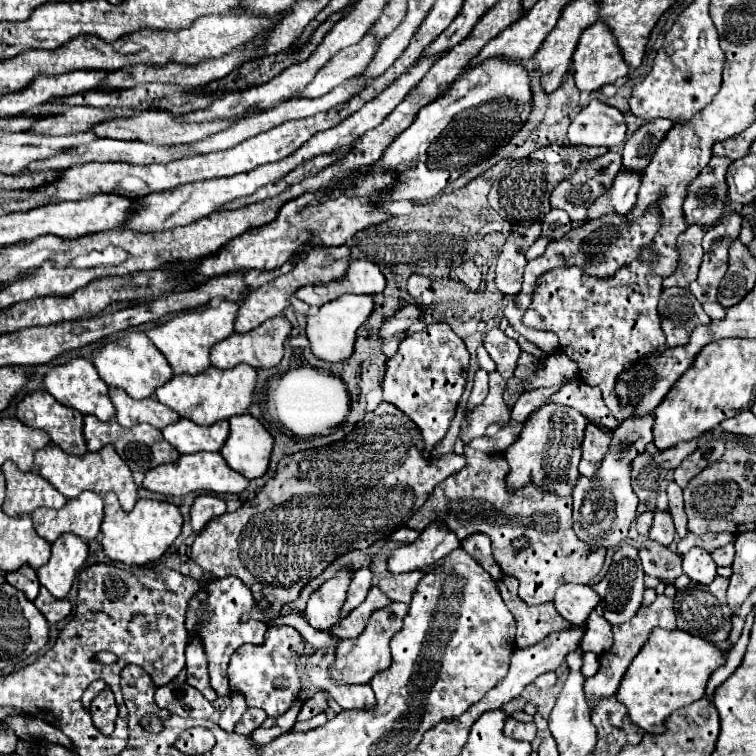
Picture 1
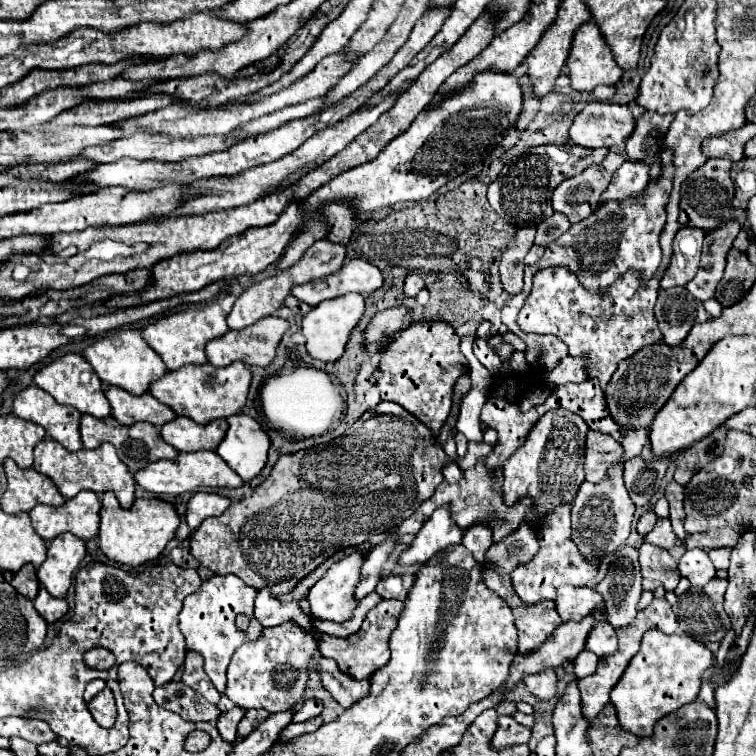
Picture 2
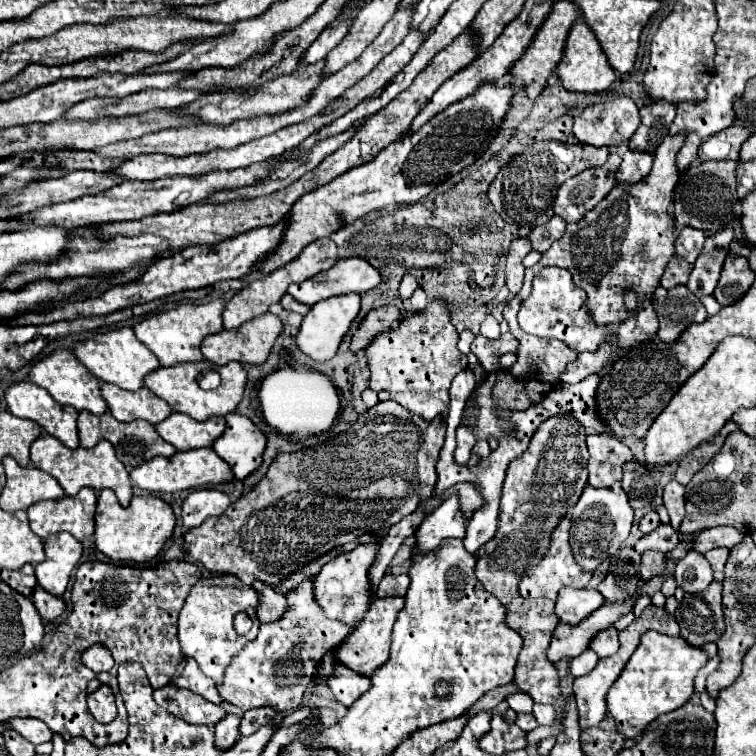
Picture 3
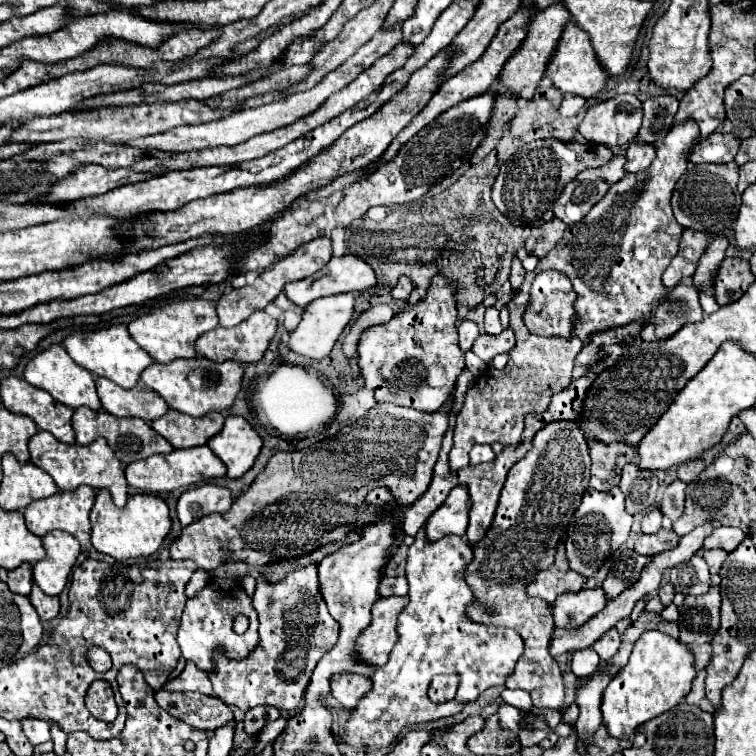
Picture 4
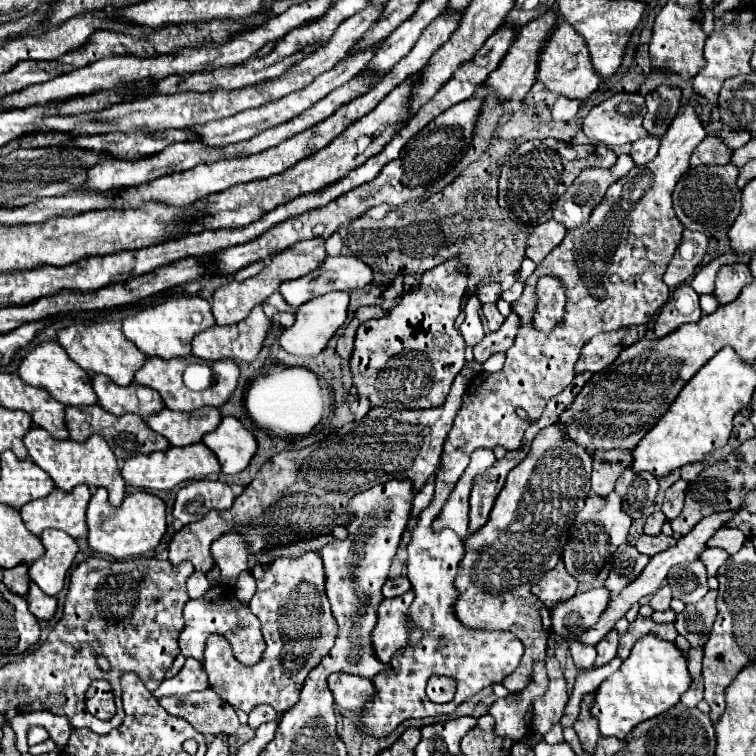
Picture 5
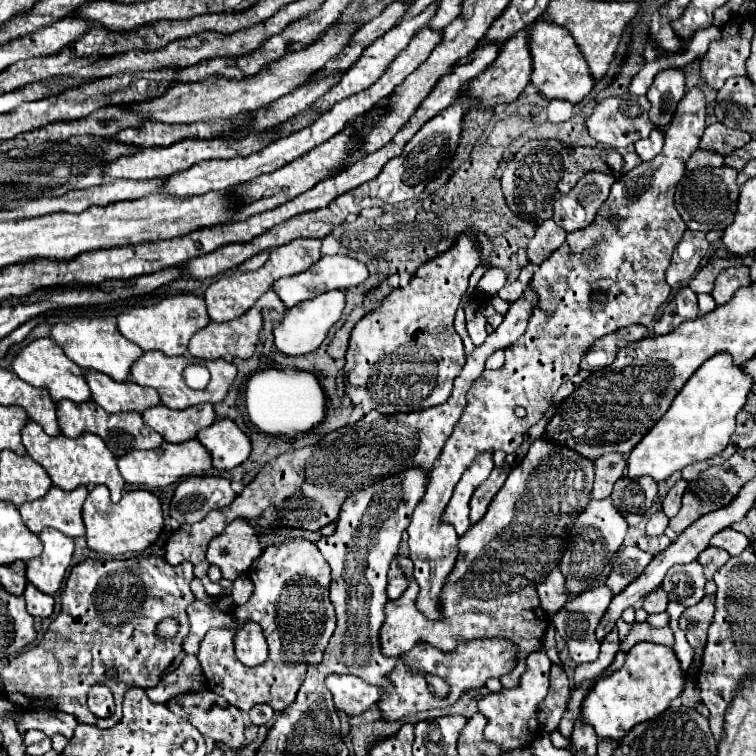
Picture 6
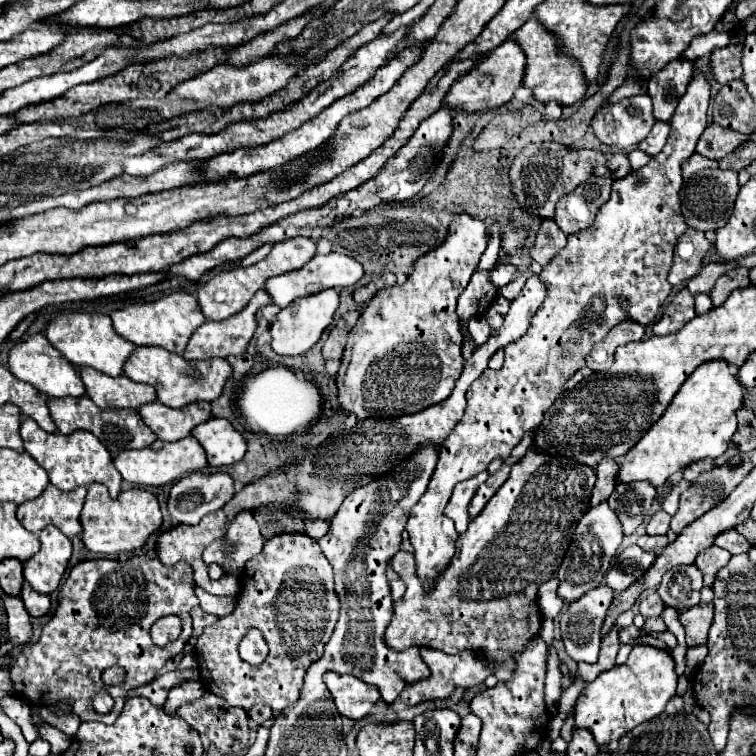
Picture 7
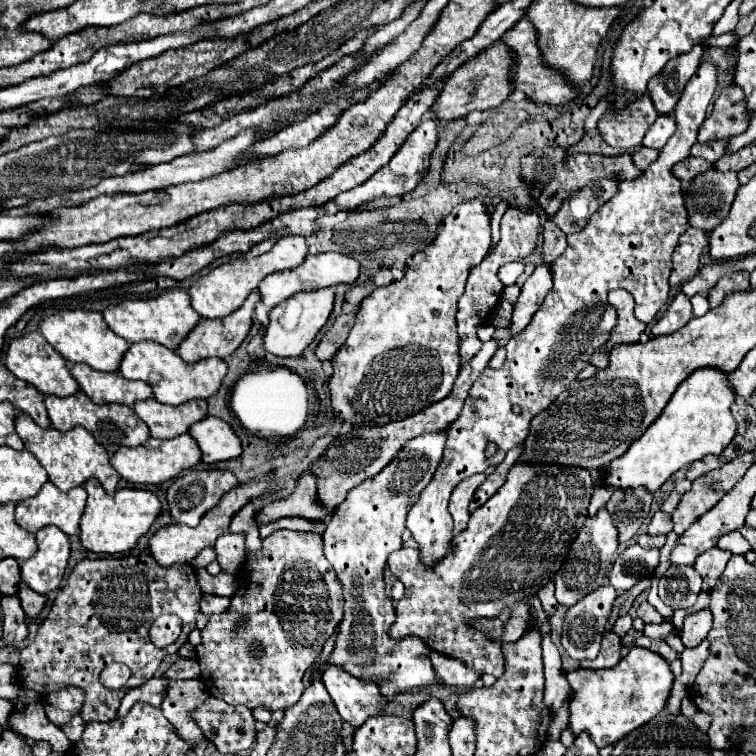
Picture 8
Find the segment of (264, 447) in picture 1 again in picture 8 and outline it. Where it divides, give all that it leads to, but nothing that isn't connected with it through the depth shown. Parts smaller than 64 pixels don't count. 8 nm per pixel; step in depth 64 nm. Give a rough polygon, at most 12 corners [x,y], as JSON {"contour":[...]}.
{"contour":[[220,418],[190,428],[204,464],[242,454],[240,438]]}

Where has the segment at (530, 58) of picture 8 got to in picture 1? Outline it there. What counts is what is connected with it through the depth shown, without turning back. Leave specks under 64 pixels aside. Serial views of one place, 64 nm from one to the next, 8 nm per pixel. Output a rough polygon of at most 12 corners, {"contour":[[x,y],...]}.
{"contour":[[602,20],[582,32],[574,80],[582,92],[628,76]]}

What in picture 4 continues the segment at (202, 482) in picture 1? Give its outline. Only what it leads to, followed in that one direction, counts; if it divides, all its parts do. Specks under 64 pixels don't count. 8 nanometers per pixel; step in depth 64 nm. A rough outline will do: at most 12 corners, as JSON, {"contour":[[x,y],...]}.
{"contour":[[208,446],[150,456],[126,468],[146,492],[210,482],[226,466]]}

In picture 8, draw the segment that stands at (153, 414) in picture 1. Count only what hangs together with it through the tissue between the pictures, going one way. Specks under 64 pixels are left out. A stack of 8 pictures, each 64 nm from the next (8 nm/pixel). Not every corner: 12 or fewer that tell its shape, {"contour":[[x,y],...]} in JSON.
{"contour":[[74,364],[72,376],[96,404],[152,396],[152,386],[120,372]]}

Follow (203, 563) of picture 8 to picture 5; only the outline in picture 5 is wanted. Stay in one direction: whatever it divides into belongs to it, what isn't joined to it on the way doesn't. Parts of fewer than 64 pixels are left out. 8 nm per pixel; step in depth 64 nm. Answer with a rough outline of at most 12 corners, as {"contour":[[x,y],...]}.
{"contour":[[230,532],[212,544],[222,582],[236,582],[250,554]]}

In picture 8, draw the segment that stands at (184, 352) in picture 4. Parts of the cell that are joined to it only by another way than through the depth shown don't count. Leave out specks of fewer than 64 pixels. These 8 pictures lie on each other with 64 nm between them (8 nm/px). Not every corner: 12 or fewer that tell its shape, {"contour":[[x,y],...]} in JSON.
{"contour":[[186,290],[104,310],[128,342],[176,350],[200,322]]}

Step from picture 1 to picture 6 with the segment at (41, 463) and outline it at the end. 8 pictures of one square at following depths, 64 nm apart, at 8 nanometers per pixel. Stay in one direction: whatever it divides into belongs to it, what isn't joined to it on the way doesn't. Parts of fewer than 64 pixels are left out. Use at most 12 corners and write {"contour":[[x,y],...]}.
{"contour":[[28,422],[22,444],[54,486],[104,484],[112,502],[124,478],[100,436],[50,438]]}

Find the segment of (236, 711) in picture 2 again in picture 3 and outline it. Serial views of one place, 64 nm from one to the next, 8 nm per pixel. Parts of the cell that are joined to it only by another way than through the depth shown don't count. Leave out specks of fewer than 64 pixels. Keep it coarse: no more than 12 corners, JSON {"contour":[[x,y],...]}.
{"contour":[[238,714],[214,726],[216,746],[224,752],[238,738]]}

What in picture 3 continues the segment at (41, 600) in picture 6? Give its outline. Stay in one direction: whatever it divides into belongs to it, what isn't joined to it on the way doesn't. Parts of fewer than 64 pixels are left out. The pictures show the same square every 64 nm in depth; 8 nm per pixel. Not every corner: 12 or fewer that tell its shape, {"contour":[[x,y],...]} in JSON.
{"contour":[[38,586],[32,594],[36,610],[52,622],[64,612],[62,598]]}

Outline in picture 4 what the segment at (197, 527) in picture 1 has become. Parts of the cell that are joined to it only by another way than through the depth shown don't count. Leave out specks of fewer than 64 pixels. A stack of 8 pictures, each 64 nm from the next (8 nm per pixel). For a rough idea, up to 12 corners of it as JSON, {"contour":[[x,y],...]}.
{"contour":[[202,484],[178,500],[178,520],[188,526],[232,506],[228,488]]}

